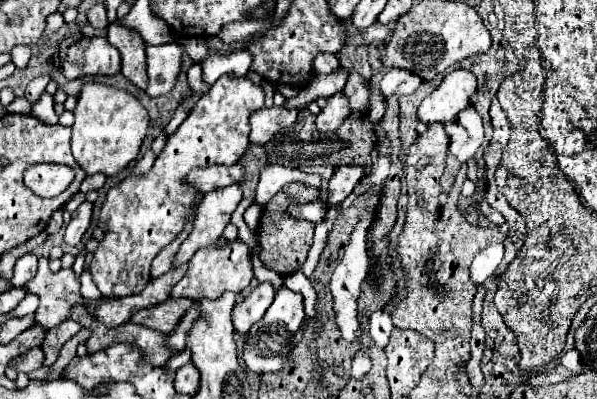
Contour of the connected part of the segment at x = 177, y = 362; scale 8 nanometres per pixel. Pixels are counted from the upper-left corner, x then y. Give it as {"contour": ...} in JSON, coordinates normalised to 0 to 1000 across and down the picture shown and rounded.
{"contour":[[[308,870],[305,885],[295,885],[295,890],[288,895],[288,905],[278,910],[278,925],[285,925],[285,930],[298,930],[298,925],[308,920],[315,905],[318,905],[318,875]]]}

